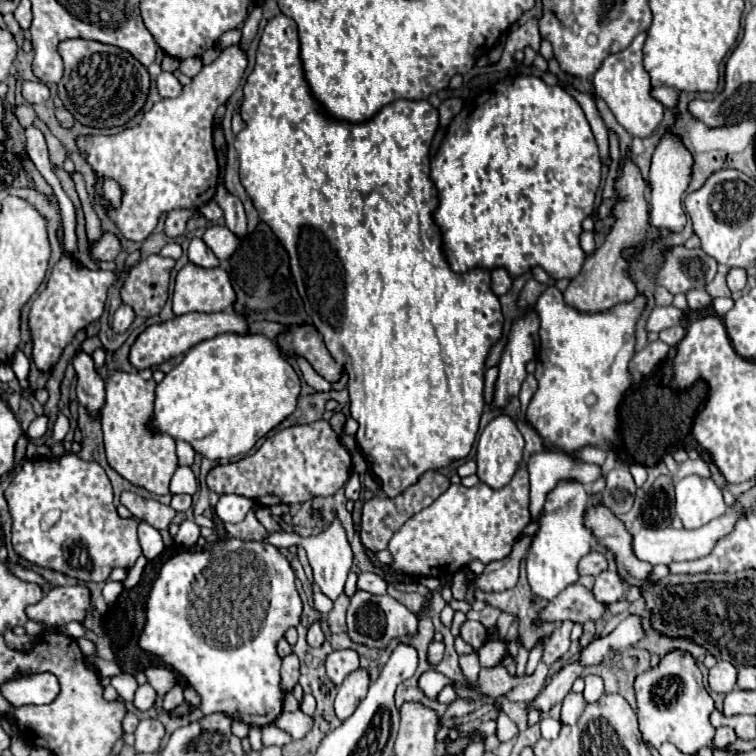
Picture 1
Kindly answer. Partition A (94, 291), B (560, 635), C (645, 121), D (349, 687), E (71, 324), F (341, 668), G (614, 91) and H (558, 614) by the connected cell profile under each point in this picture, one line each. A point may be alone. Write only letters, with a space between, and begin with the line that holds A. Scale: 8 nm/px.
A E
B
C G
D
F
H

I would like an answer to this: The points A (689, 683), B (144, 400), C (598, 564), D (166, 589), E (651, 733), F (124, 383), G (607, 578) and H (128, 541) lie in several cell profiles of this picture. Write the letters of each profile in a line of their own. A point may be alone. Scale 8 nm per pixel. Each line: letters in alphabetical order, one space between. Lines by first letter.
A E
B F
C
D
G
H

